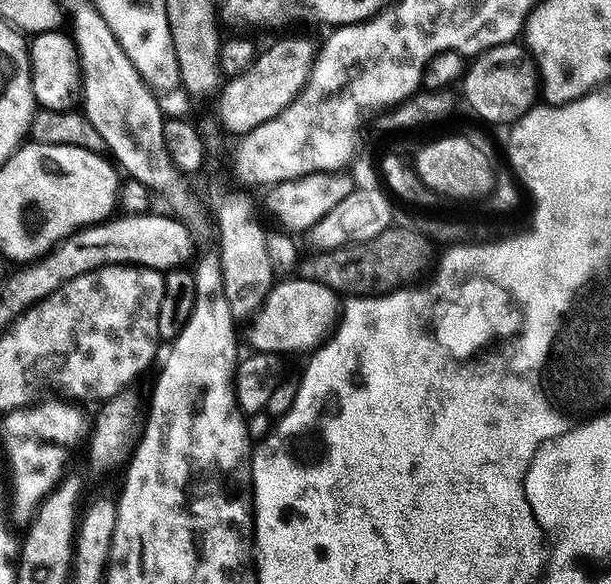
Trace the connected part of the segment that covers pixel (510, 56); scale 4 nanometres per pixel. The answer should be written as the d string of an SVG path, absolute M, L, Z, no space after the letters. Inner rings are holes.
M513 41L475 56L465 70L463 87L463 100L465 97L474 114L481 115L488 123L511 125L537 106L542 95L542 76L532 52L527 46Z

